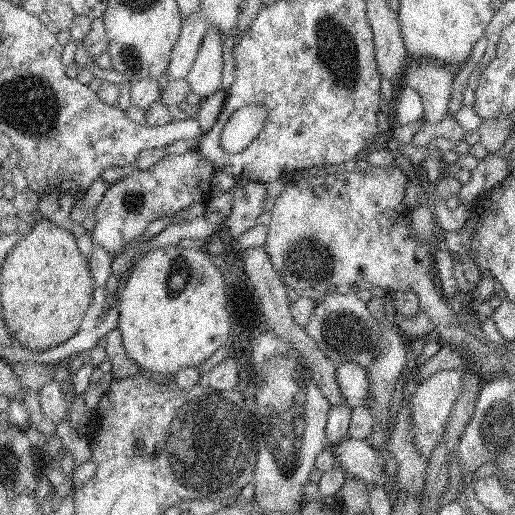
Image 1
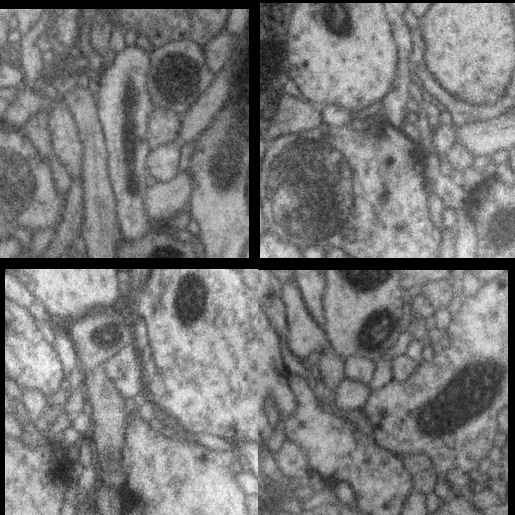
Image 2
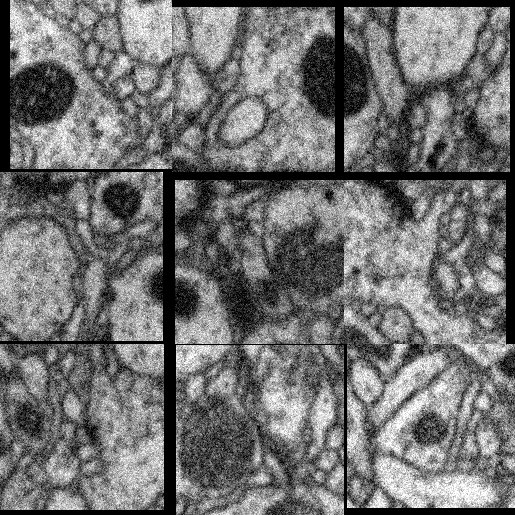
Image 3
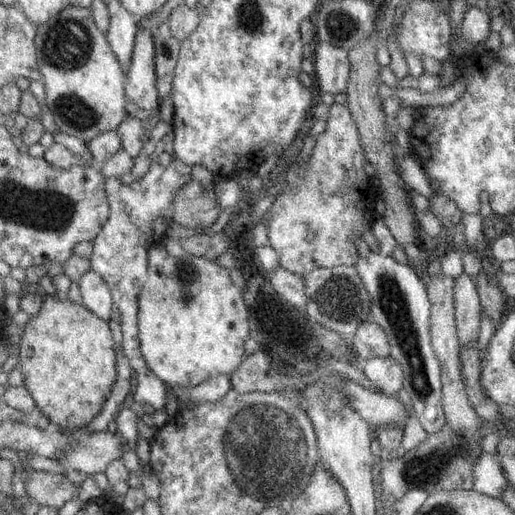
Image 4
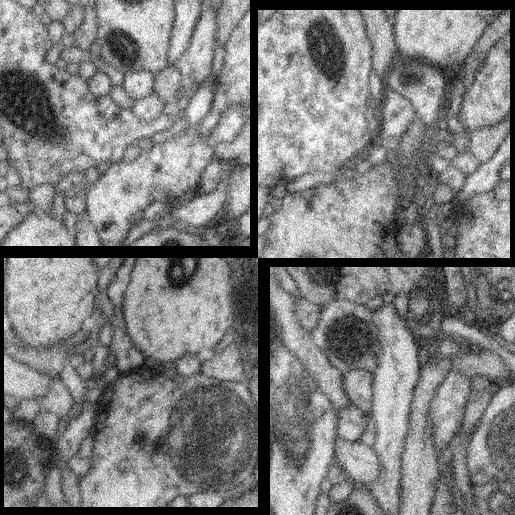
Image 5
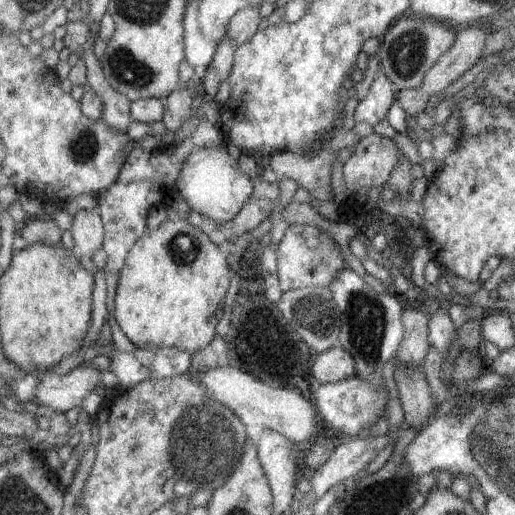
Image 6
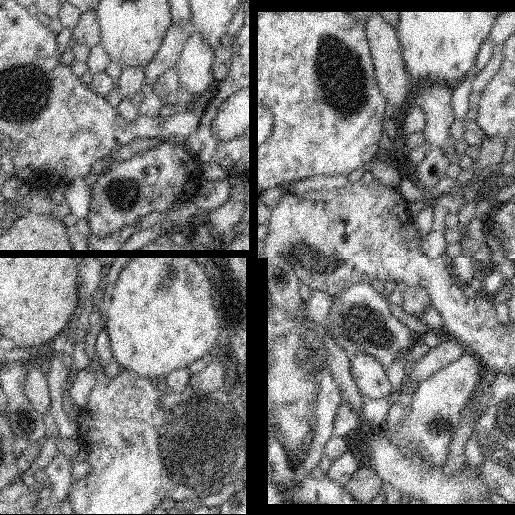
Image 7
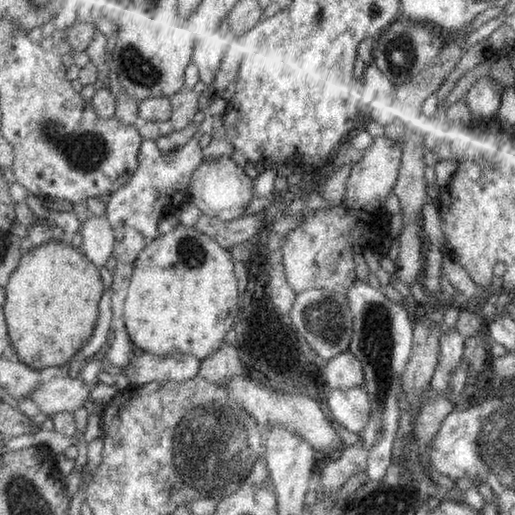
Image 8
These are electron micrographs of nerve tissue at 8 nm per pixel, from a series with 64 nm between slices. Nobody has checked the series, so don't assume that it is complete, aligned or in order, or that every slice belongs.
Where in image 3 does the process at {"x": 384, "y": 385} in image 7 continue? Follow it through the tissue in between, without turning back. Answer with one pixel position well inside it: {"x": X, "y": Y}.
{"x": 367, "y": 386}

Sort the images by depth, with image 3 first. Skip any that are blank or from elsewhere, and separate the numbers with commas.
3, 7, 1, 5, 2, 4, 8, 6

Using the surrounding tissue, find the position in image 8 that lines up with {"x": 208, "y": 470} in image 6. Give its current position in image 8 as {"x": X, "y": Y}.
{"x": 216, "y": 472}

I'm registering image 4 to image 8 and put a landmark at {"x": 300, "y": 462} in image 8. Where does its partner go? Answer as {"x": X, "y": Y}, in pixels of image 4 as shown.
{"x": 354, "y": 439}

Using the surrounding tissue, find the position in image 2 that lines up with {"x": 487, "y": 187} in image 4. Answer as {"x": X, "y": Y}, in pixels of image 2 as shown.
{"x": 7, "y": 13}

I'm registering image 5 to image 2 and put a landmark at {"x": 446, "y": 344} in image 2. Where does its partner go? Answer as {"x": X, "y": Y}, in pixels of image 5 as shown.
{"x": 53, "y": 63}

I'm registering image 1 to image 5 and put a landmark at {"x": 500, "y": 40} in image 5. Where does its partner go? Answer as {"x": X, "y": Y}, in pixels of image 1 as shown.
{"x": 505, "y": 31}

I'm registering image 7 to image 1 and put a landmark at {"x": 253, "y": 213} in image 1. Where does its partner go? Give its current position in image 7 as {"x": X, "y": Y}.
{"x": 244, "y": 205}

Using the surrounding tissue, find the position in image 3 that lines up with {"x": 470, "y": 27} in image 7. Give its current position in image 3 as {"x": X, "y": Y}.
{"x": 466, "y": 22}

